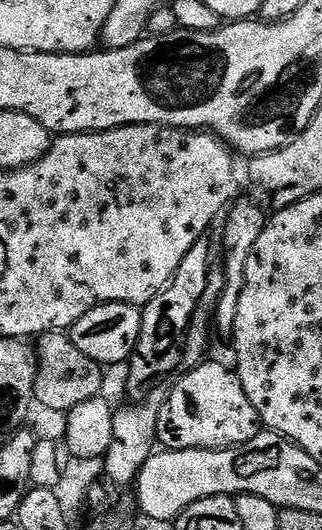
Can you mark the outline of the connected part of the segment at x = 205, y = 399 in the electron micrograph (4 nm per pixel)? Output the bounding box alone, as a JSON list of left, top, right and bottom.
[156,359,262,450]

